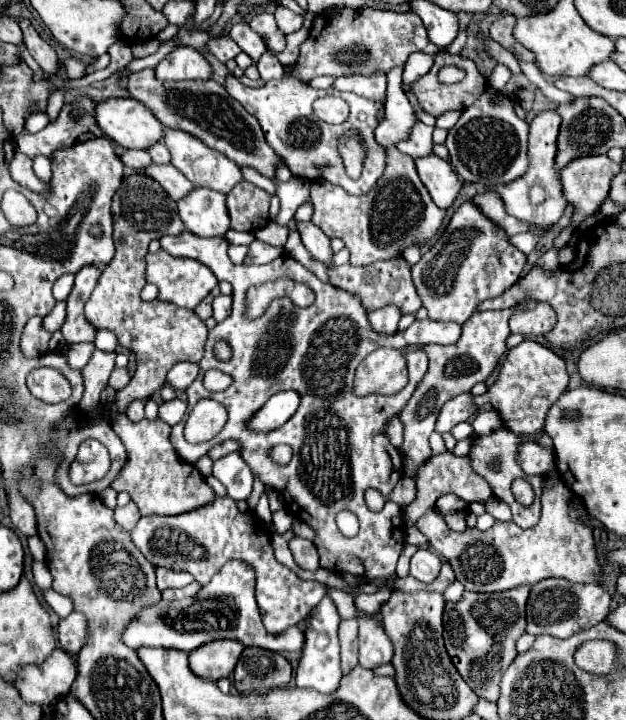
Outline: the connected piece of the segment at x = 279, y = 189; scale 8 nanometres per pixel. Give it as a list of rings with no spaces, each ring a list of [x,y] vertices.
[[[272,177],[272,181],[276,183],[276,195],[280,197],[280,213],[274,217],[274,223],[288,225],[296,209],[310,199],[310,191],[306,189],[306,181],[298,177],[290,181],[280,181],[278,177]]]

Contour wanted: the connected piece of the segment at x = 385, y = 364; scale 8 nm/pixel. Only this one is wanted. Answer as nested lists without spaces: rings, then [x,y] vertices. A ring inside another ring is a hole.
[[[380,347],[370,353],[356,369],[354,381],[354,395],[366,393],[382,393],[394,395],[408,383],[408,367],[406,367],[406,353],[410,349],[388,349]]]

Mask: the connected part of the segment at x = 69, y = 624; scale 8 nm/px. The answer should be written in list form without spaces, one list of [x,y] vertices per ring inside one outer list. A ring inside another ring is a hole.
[[[70,613],[66,619],[58,621],[58,641],[66,653],[78,653],[86,641],[86,617],[82,613]]]

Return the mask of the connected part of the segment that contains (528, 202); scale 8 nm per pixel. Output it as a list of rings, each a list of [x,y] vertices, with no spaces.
[[[542,111],[538,113],[530,123],[530,139],[528,139],[528,171],[524,177],[514,179],[506,185],[496,185],[496,191],[500,193],[504,207],[508,215],[532,223],[536,227],[548,229],[562,217],[566,209],[566,201],[562,197],[562,185],[558,179],[558,173],[554,169],[554,153],[556,153],[556,137],[560,127],[560,115],[558,111]]]

